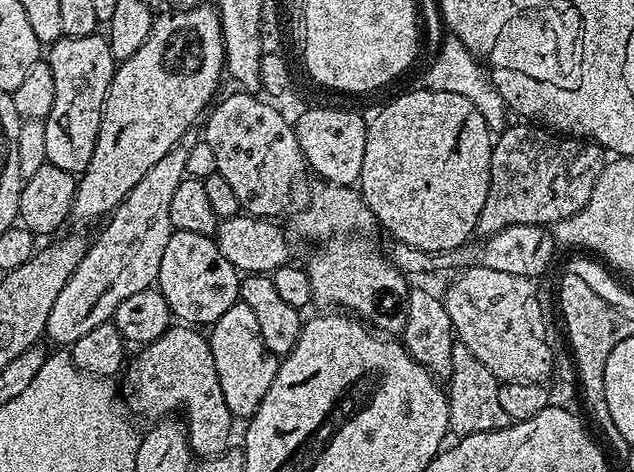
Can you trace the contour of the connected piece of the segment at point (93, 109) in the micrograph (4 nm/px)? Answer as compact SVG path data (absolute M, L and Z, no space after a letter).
M101 33L75 38L64 36L49 50L48 61L56 83L56 101L52 103L52 112L48 112L44 120L46 161L56 168L64 168L64 172L80 176L88 168L96 148L102 111L114 79L116 63L110 43Z

